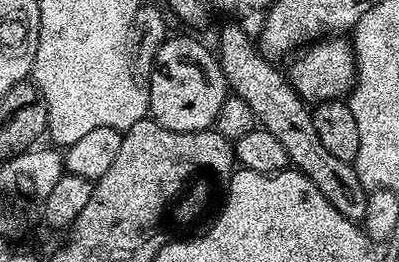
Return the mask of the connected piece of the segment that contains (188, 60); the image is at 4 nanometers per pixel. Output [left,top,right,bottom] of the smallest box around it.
[149,36,229,133]

